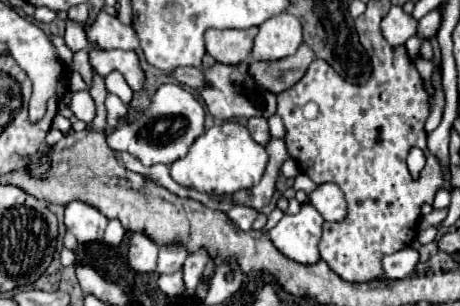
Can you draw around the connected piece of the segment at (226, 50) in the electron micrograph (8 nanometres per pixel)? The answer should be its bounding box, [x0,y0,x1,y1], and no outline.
[206,27,258,65]

